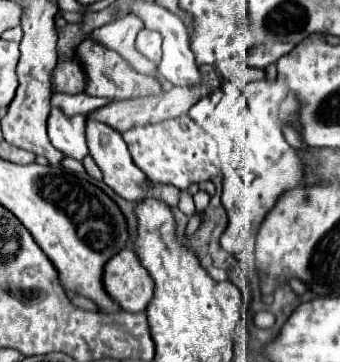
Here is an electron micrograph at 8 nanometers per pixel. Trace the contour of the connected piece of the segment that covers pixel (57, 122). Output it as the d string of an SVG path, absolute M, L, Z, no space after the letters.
M52 107L48 115L48 139L66 157L84 159L88 145L84 139L84 115L66 115L58 107Z

